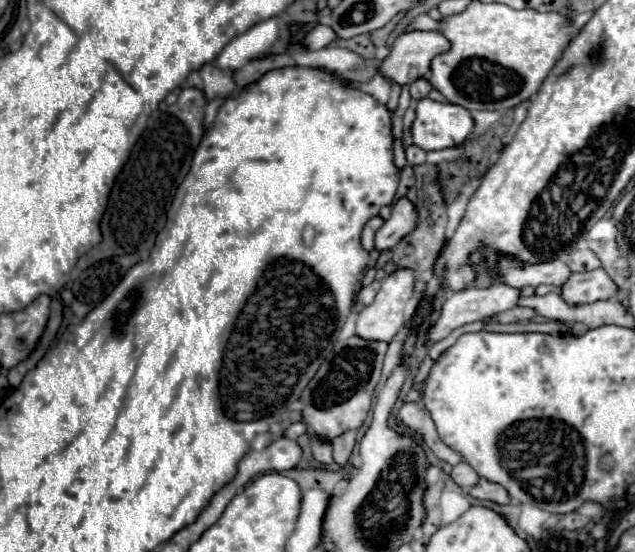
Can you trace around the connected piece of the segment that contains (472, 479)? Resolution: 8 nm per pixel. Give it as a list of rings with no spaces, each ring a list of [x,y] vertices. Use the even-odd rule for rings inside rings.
[[[461,462],[461,464],[457,464],[455,468],[453,468],[453,472],[451,472],[451,478],[461,486],[461,488],[471,488],[473,484],[477,484],[477,480],[479,480],[479,476],[477,476],[477,472],[473,472],[473,468],[467,464],[467,462]]]

